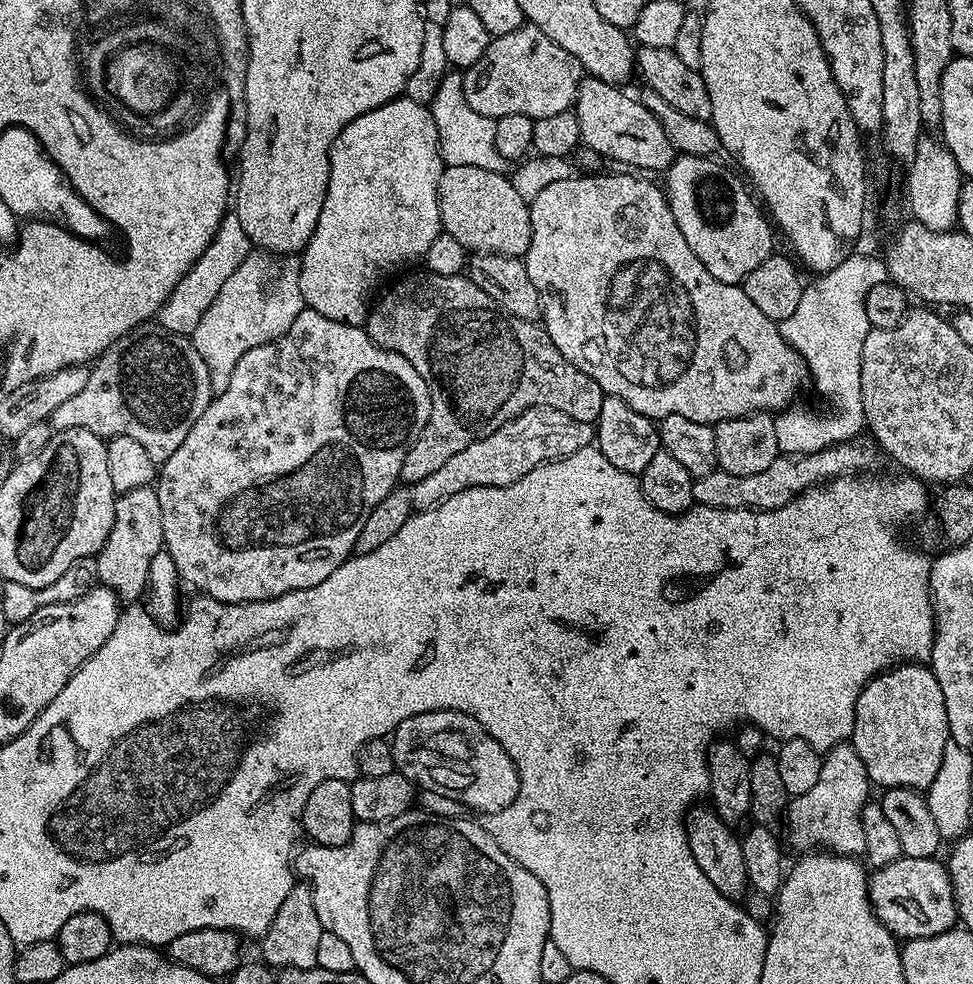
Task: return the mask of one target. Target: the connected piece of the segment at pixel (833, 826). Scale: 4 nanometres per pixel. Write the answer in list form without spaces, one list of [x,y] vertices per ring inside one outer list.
[[[851,742],[835,744],[822,757],[817,784],[806,793],[789,799],[786,809],[787,847],[792,847],[796,854],[827,850],[841,856],[863,857],[866,850],[866,830],[862,830],[860,815],[870,803],[870,781],[866,766],[862,766],[862,758],[858,758],[858,750],[854,750]]]

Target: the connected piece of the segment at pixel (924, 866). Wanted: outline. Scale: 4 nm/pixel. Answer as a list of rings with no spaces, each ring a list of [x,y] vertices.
[[[901,855],[899,860],[890,862],[890,866],[882,866],[871,873],[868,881],[868,897],[877,918],[890,929],[893,936],[901,941],[917,940],[934,934],[949,932],[957,927],[956,899],[952,893],[952,879],[948,876],[948,869],[936,858],[910,858]]]

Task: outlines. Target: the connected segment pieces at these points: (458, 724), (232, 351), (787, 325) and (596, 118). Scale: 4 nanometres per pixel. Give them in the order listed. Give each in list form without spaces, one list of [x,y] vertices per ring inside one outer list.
[[[438,710],[414,714],[392,731],[390,743],[394,750],[396,771],[411,780],[417,789],[425,788],[437,794],[446,794],[446,798],[454,798],[457,805],[465,804],[476,812],[491,814],[513,804],[520,793],[520,776],[510,754],[506,754],[500,743],[473,716],[465,712]]]
[[[252,248],[234,274],[223,283],[218,296],[190,335],[194,350],[202,354],[202,362],[206,362],[206,370],[210,370],[213,393],[226,390],[230,374],[234,374],[234,366],[238,366],[238,358],[242,358],[246,350],[282,338],[305,307],[304,296],[300,293],[299,259],[292,254],[280,259],[264,249]]]
[[[847,256],[834,270],[817,275],[813,284],[804,284],[802,298],[798,298],[798,306],[790,318],[779,321],[782,338],[804,359],[808,367],[811,383],[816,383],[817,390],[825,396],[830,408],[822,413],[798,404],[783,409],[775,415],[777,443],[781,455],[805,456],[826,449],[831,444],[840,444],[859,437],[865,429],[865,410],[862,406],[861,394],[861,362],[862,342],[866,342],[869,323],[866,316],[866,296],[878,283],[888,280],[888,265],[876,256]]]
[[[585,75],[581,79],[574,111],[583,147],[594,150],[605,161],[617,160],[620,164],[629,164],[632,170],[663,173],[676,159],[677,150],[670,138],[666,138],[662,122],[658,122],[658,118],[646,110],[639,98],[627,96],[624,91],[623,87],[607,84],[599,76]]]

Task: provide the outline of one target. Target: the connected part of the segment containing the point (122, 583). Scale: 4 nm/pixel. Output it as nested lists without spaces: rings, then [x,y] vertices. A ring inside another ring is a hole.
[[[149,486],[121,492],[116,498],[116,509],[114,510],[114,526],[110,526],[110,534],[102,546],[102,550],[96,553],[98,562],[98,581],[103,587],[112,589],[117,597],[125,605],[132,606],[136,600],[145,595],[149,585],[150,561],[154,559],[154,554],[158,554],[164,547],[164,535],[162,534],[162,510],[158,507],[158,494],[155,487]]]

